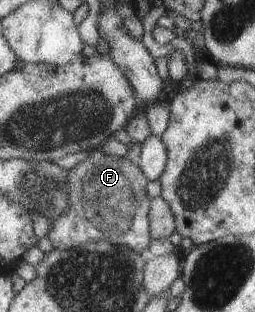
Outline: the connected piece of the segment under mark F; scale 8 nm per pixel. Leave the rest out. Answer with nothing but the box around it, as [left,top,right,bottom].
[48,150,150,253]

